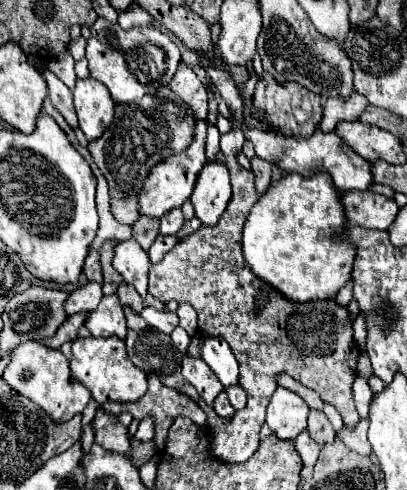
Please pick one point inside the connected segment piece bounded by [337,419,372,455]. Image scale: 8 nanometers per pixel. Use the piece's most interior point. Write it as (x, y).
(356, 439)

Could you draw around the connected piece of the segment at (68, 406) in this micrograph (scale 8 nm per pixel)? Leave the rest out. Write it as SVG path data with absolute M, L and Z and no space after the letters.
M34 340L18 344L12 350L10 362L8 362L2 378L6 380L6 384L12 390L16 390L22 396L30 398L32 402L36 402L56 422L66 422L72 416L80 414L90 400L90 390L86 386L82 386L80 382L72 380L70 364L68 364L66 356L60 350L48 348L48 346L44 346L40 342L34 342Z

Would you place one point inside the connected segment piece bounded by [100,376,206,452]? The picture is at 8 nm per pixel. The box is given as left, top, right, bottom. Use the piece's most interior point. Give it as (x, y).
(165, 404)

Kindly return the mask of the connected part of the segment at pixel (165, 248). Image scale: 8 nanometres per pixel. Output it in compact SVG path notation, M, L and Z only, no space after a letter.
M160 234L160 236L154 240L152 248L148 250L150 260L152 260L152 262L160 262L160 258L162 258L166 252L170 252L170 250L176 246L176 242L178 242L176 236L162 236L162 234Z

